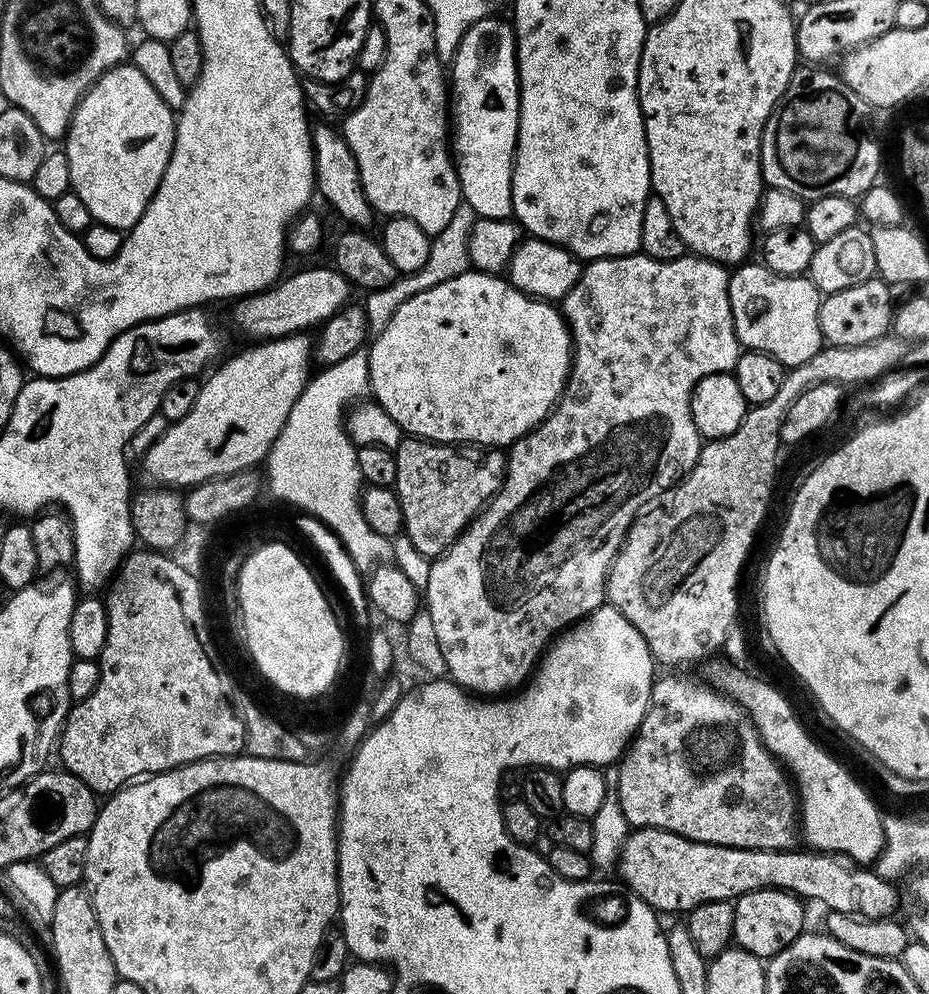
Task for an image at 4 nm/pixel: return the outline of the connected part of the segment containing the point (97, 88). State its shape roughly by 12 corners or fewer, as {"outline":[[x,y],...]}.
{"outline":[[125,62],[62,144],[95,223],[131,230],[166,174],[173,109]]}

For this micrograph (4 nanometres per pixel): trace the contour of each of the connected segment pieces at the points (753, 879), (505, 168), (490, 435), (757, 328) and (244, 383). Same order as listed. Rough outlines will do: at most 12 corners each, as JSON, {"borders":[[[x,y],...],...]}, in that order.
{"borders":[[[629,831],[618,869],[660,914],[781,888],[886,920],[893,881],[841,852]],[[507,19],[466,30],[450,65],[463,203],[512,210],[520,79]],[[469,270],[367,349],[401,433],[511,446],[572,369],[555,303]],[[741,263],[728,277],[736,336],[785,369],[824,344],[807,275]],[[313,337],[253,343],[142,456],[160,486],[255,469],[308,387]]]}

